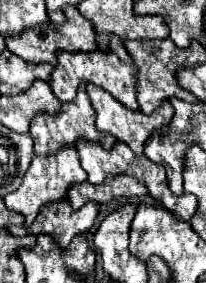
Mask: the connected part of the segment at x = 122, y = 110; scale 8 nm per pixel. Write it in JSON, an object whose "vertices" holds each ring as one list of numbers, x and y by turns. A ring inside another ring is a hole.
{"vertices":[[87,85,87,95,89,95,89,101,91,101,91,105,93,105,95,113,97,113,97,129,115,135,119,141,123,141,125,145,129,145,129,149,135,155,143,153,143,145,145,145,147,137,151,133,163,129,165,125,169,125,169,121,173,117,173,107,171,107,169,101,163,101,155,113,145,115,143,111,131,111,131,109,127,109,117,99,113,99,111,93,107,93,105,89,99,89,97,85]]}

